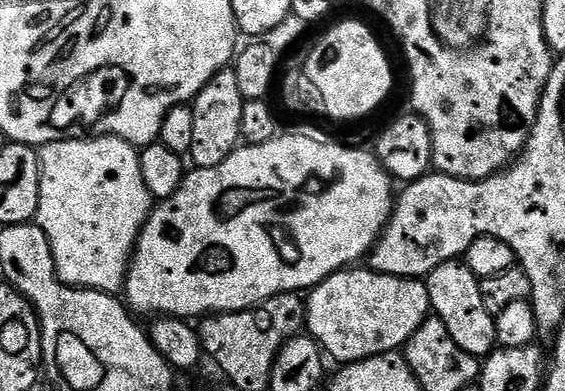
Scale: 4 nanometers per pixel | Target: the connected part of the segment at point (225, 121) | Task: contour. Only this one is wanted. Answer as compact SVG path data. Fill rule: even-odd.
M231 68L211 76L211 80L207 80L207 84L193 98L191 105L195 120L188 157L191 162L193 158L192 165L196 169L206 170L223 164L223 160L227 160L227 156L234 154L242 145L241 125L246 101L243 92L239 92L239 80Z

